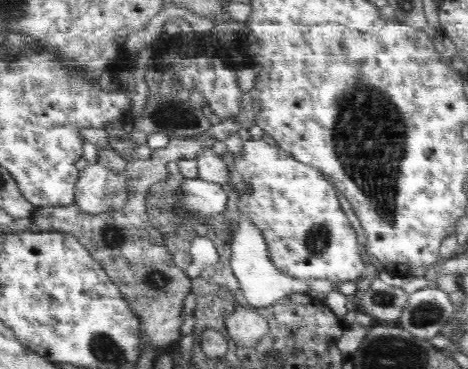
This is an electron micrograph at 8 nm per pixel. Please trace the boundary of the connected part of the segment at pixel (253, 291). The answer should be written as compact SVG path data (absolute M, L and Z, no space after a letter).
M241 217L238 221L238 227L232 241L230 265L233 275L239 281L243 296L247 299L248 304L255 309L273 306L279 304L279 302L283 304L294 292L306 293L312 291L312 288L310 288L312 284L283 273L273 264L261 229L253 224L253 221L249 221L247 217Z

